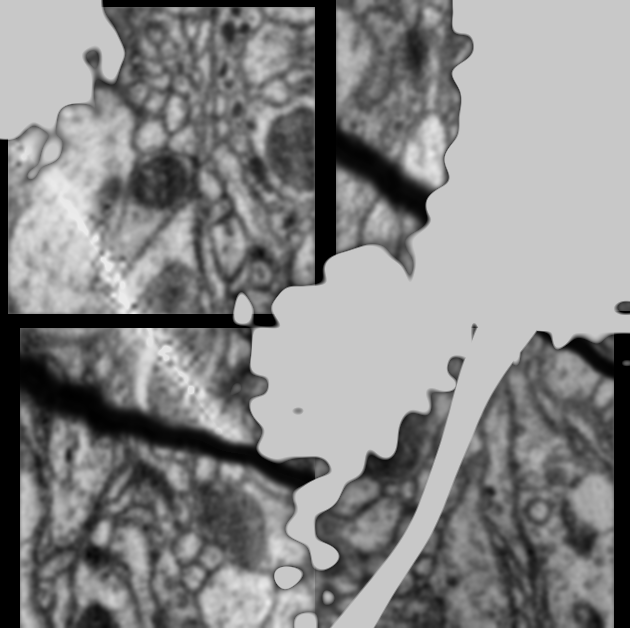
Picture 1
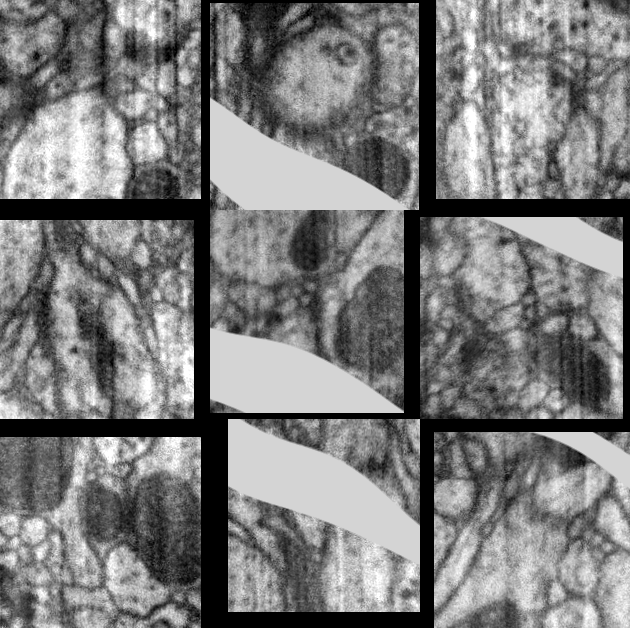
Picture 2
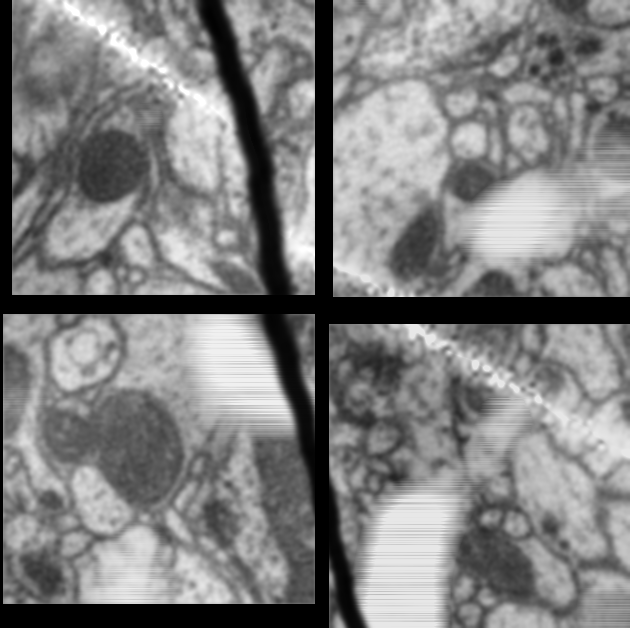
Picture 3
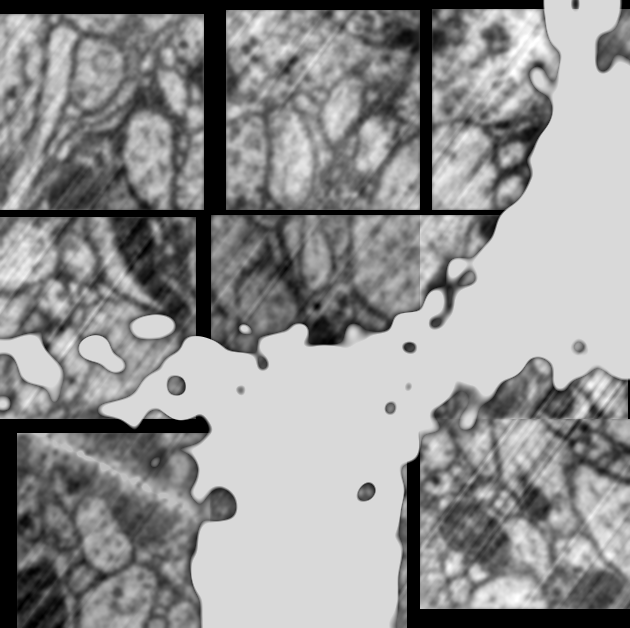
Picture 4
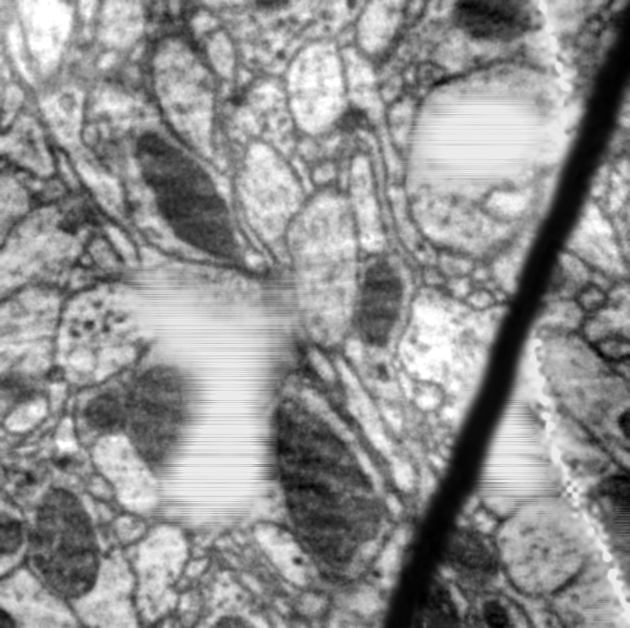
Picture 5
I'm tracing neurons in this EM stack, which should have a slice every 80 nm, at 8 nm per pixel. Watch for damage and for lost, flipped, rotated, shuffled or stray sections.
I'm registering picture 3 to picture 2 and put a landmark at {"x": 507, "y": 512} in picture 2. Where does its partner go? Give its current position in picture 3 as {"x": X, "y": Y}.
{"x": 35, "y": 243}

